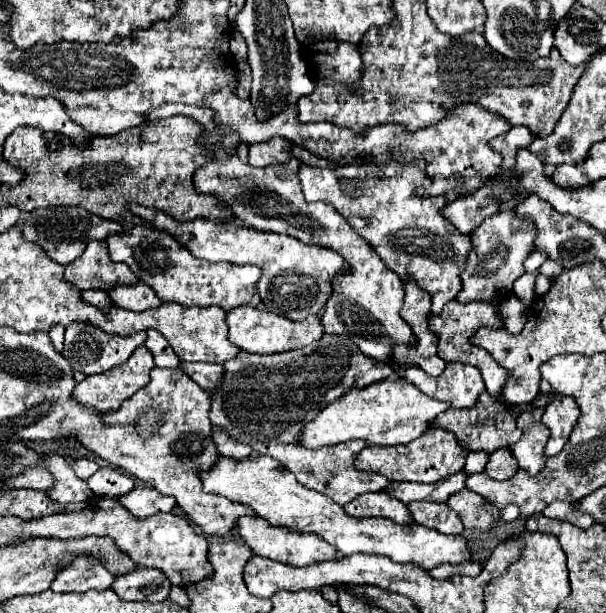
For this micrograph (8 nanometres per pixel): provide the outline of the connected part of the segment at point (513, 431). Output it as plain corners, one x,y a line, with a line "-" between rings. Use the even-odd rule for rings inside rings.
484,392
474,408
462,408
462,410
446,410
442,416
436,418
436,422
430,422
430,428
446,428
450,430
458,444
466,450
484,450
488,454
492,454
494,450
500,448
508,448
518,442
522,431
517,427
516,418
520,412
524,412
526,408
546,408
554,396
558,396
556,392
550,394
538,394
538,398
532,404
518,404
518,406
504,406
502,402
498,402
494,396
490,396
488,392

